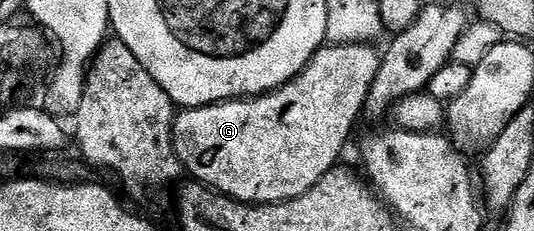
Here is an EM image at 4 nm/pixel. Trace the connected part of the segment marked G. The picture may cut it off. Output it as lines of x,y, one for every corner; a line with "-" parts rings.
326,44
298,77
268,94
179,111
172,126
172,143
181,167
201,185
237,202
268,205
304,195
339,163
356,118
367,107
368,93
380,67
381,55
378,50
376,54
376,48
372,44

